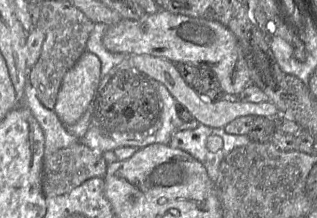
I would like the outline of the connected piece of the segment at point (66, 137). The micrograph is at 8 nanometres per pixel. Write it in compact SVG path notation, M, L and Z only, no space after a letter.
M27 81L22 104L29 108L41 126L45 137L44 156L49 157L56 151L80 143L80 139L66 129L54 110L46 108L38 99L32 84Z

